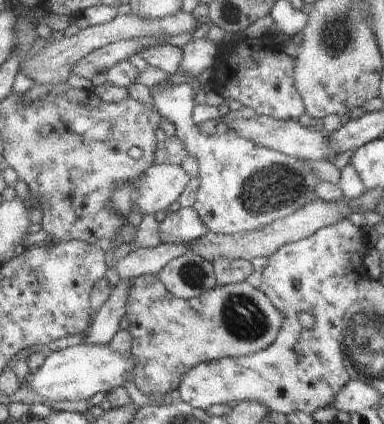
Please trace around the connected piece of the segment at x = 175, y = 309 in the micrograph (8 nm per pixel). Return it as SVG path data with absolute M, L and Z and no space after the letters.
M143 275L134 278L125 316L134 337L131 347L131 353L136 359L134 382L142 393L150 395L179 390L185 375L202 363L249 356L268 349L274 345L284 327L284 317L278 307L268 299L264 291L254 289L247 281L226 286L218 284L214 289L186 301L176 297L157 275Z

